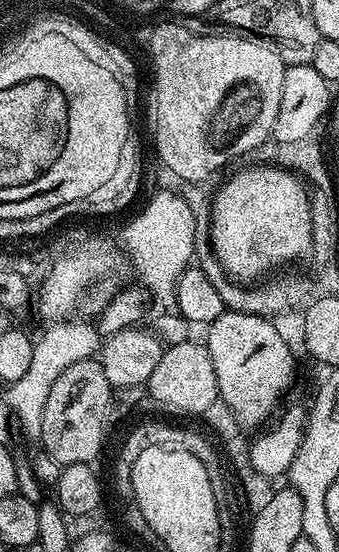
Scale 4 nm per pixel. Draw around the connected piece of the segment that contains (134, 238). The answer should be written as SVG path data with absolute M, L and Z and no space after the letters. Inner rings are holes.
M177 191L156 193L143 206L142 213L123 230L122 236L126 239L124 252L137 277L139 274L142 278L141 283L158 295L159 302L171 314L177 313L180 274L184 274L194 260L194 223L188 202L184 202Z

